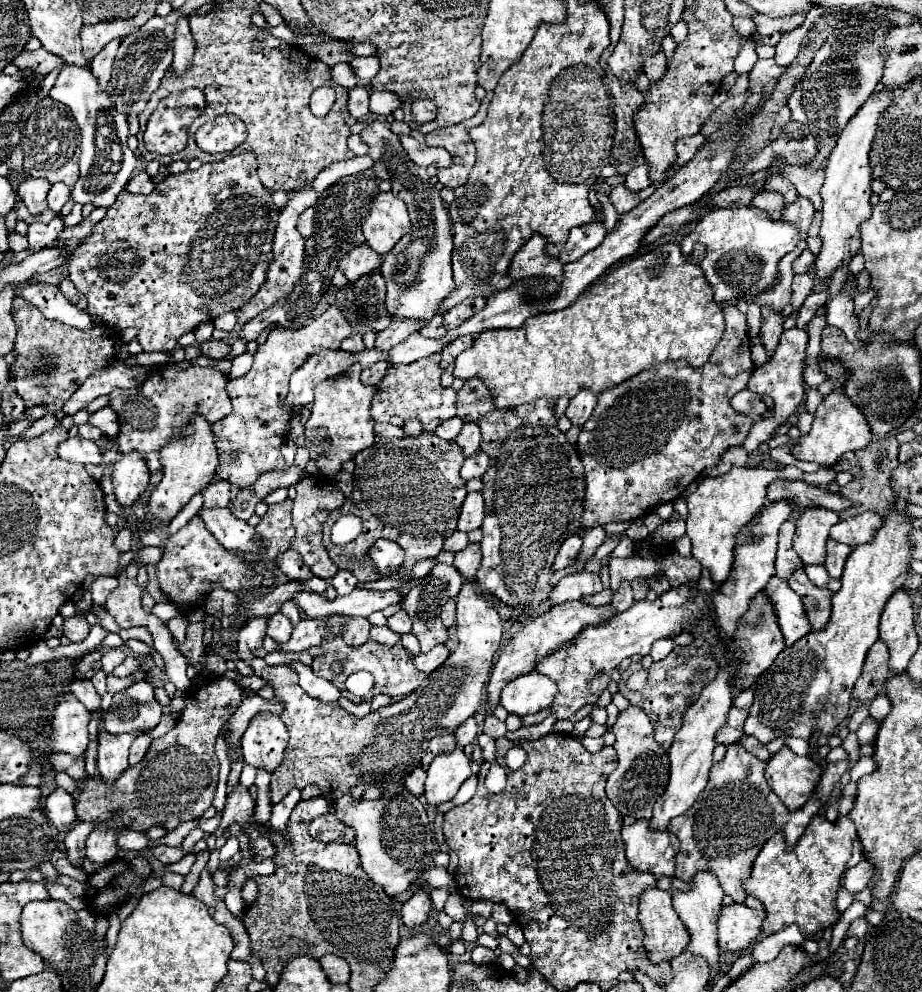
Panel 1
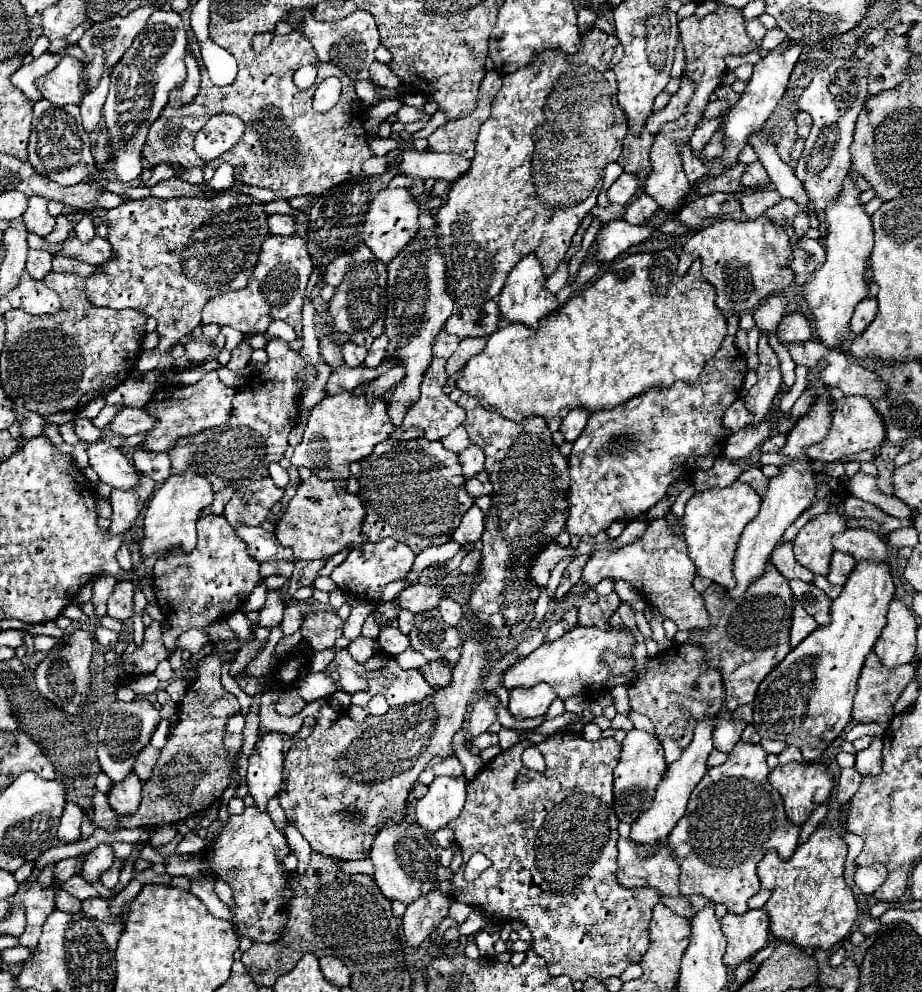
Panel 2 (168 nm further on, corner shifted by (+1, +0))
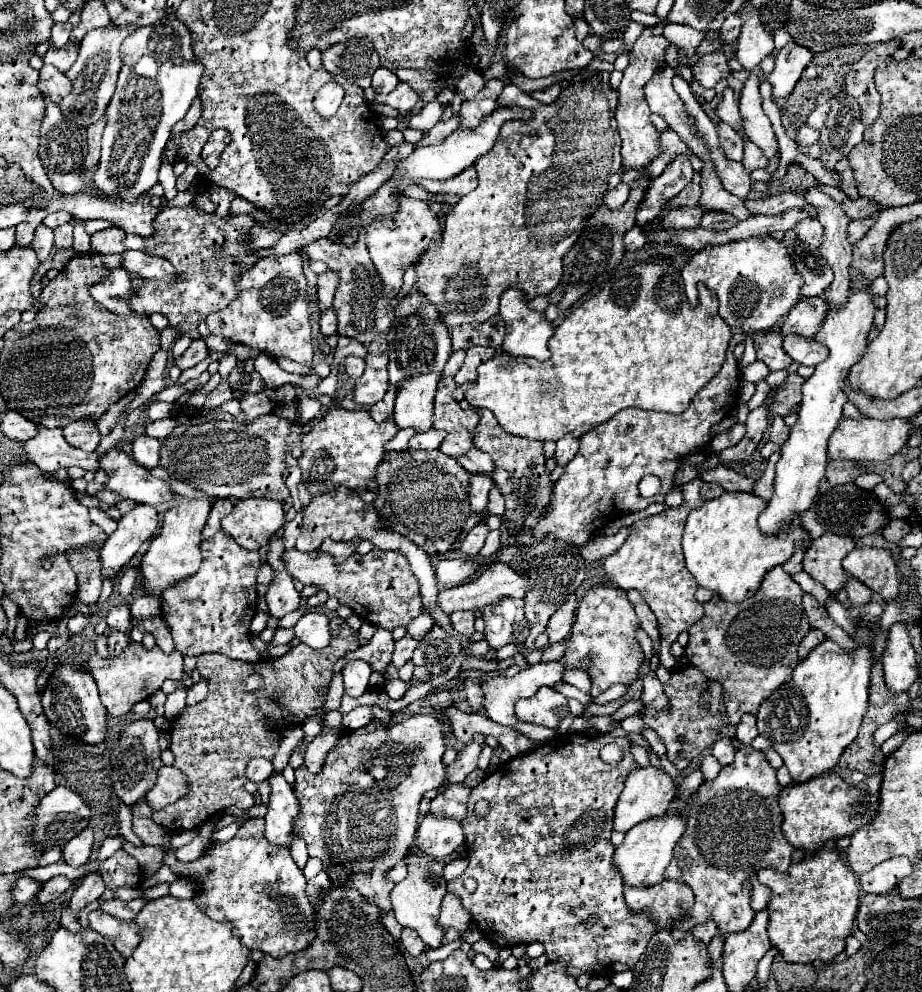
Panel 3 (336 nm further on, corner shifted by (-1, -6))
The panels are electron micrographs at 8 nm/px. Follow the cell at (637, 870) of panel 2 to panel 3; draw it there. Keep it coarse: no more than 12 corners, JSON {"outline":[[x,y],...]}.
{"outline":[[675,879],[623,887],[627,907],[657,927],[685,917],[693,891]]}

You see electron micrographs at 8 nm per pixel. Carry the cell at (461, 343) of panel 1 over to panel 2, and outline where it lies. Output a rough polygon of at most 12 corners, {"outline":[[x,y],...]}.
{"outline":[[467,337],[447,361],[447,375],[463,365],[481,353],[485,337]]}

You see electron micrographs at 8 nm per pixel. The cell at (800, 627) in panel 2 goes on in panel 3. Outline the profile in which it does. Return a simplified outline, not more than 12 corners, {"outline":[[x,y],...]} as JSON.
{"outline":[[809,629],[799,643],[799,659],[805,659],[813,647],[825,639],[823,631]]}

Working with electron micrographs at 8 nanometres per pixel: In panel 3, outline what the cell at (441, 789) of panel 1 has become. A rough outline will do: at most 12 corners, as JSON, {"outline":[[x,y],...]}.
{"outline":[[427,813],[417,847],[435,859],[463,843],[461,823]]}

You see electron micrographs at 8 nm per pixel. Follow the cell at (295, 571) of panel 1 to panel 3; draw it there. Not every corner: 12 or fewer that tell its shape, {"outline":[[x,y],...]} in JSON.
{"outline":[[269,563],[257,573],[259,595],[265,595],[273,581],[273,569]]}

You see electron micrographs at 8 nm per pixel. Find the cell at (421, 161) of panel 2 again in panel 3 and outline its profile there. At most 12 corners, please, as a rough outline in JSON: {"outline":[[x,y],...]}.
{"outline":[[467,167],[445,181],[421,179],[429,193],[465,195],[477,187],[477,173]]}

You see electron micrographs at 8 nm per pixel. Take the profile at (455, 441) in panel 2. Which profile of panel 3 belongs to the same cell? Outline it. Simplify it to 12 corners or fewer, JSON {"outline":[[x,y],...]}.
{"outline":[[477,447],[457,457],[469,473],[491,473],[493,461]]}

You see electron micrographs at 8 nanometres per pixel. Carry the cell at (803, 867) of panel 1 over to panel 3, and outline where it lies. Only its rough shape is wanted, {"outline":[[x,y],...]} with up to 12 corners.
{"outline":[[823,845],[771,889],[767,935],[791,963],[845,949],[861,889]]}

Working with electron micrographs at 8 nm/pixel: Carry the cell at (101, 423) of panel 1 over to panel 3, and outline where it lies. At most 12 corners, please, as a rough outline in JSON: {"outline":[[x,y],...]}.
{"outline":[[173,417],[151,421],[145,435],[165,439],[175,429]]}

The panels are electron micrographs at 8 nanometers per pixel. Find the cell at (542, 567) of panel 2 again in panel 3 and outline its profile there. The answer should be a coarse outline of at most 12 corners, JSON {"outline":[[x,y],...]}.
{"outline":[[493,563],[471,583],[443,589],[443,613],[523,597],[529,577]]}

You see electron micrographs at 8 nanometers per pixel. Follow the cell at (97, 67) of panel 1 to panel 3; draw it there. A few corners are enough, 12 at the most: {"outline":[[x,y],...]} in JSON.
{"outline":[[105,117],[87,127],[89,153],[85,161],[91,169],[99,161]]}

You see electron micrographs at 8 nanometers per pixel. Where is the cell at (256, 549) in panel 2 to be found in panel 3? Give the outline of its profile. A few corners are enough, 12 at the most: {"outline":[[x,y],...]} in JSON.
{"outline":[[287,549],[287,573],[389,631],[423,611],[399,551]]}

